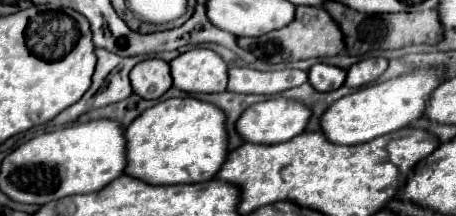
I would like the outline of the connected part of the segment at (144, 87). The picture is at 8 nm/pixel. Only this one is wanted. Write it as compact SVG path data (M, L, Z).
M145 59L131 69L129 79L137 95L143 99L159 99L171 87L169 63L163 59Z

